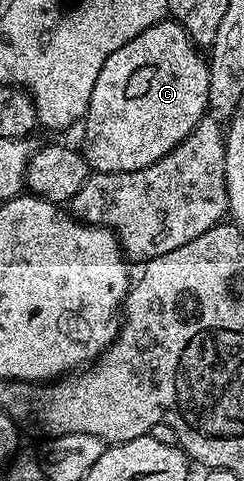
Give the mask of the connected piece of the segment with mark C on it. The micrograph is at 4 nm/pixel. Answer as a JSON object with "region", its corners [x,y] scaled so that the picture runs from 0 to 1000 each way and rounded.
{"region":[[[668,40],[648,44],[623,56],[607,56],[590,64],[574,64],[574,73],[557,73],[557,81],[541,81],[525,89],[508,89],[508,98],[492,98],[492,106],[459,106],[459,114],[443,114],[443,123],[426,131],[426,139],[410,139],[410,156],[393,156],[393,173],[377,181],[377,198],[369,200],[369,216],[352,220],[352,241],[336,268],[336,301],[328,299],[328,316],[336,328],[369,345],[389,360],[504,360],[508,356],[574,356],[590,347],[607,347],[623,339],[639,339],[672,322],[689,322],[689,314],[705,314],[705,306],[721,306],[779,274],[803,264],[803,256],[820,245],[848,241],[861,227],[861,208],[852,206],[852,173],[861,164],[861,139],[840,116],[820,112],[816,96],[799,94],[787,79],[754,64],[754,56],[734,52],[709,40]]]}

